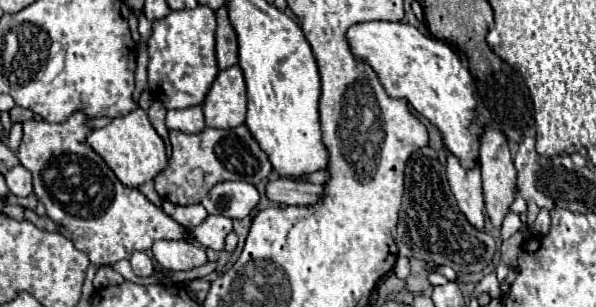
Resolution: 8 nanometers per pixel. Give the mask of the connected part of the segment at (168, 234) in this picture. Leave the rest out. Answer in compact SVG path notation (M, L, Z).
M73 114L73 118L61 124L27 120L17 150L19 162L33 174L33 188L45 204L47 216L71 232L75 248L87 254L91 264L99 268L129 258L135 250L149 250L157 240L195 242L185 226L169 218L137 188L129 188L117 180L103 158L85 144L91 132L85 122L85 114Z

